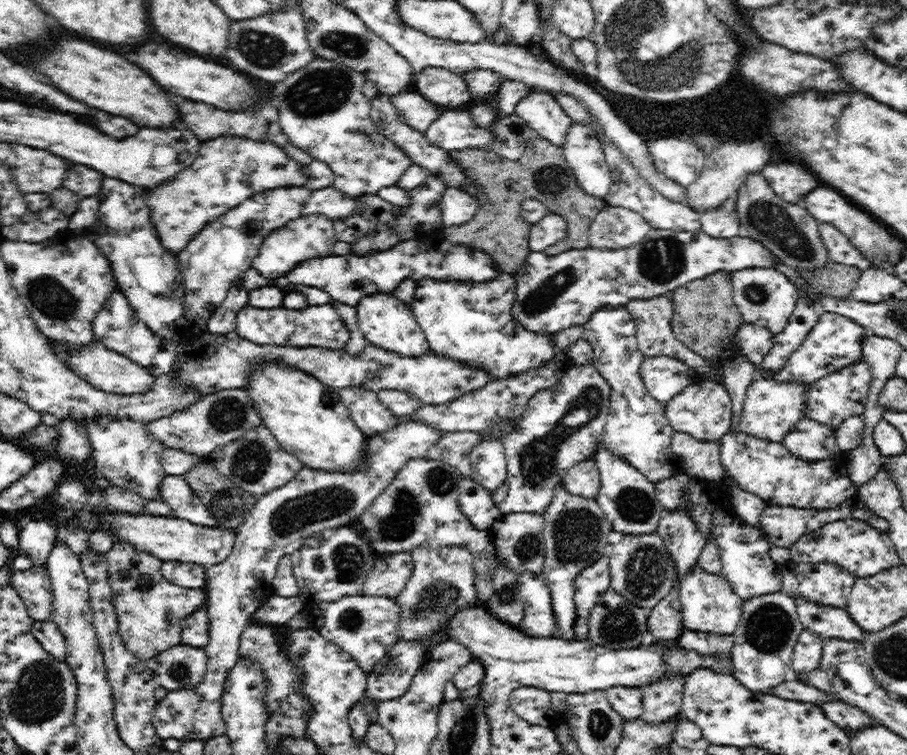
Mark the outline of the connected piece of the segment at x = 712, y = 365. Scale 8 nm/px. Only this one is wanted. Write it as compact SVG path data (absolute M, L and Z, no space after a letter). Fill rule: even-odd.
M670 295L656 296L652 299L632 300L624 306L631 318L635 320L637 328L637 336L635 337L638 349L645 357L654 356L678 356L682 362L692 367L700 375L708 377L708 381L723 385L725 376L722 372L721 362L706 361L704 356L700 356L692 349L688 349L678 338L674 337L672 326L672 317L674 313L674 304Z

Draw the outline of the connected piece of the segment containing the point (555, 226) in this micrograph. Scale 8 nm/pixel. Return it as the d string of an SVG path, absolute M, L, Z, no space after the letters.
M548 213L540 222L531 226L529 248L534 252L543 252L548 246L560 242L567 236L567 222L557 214Z

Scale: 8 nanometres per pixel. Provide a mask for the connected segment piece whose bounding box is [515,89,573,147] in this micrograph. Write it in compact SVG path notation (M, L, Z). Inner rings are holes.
M532 89L525 95L518 102L515 114L523 118L538 135L563 147L573 120L558 105L557 98L544 89Z

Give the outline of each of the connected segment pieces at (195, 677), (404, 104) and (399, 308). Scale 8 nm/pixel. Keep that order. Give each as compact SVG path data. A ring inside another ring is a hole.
M180 643L144 663L158 686L168 691L186 690L205 676L207 654L204 649Z
M414 89L389 96L402 122L414 130L425 133L426 129L440 116L441 107L429 102Z
M374 295L361 301L355 308L358 313L358 327L370 344L396 354L400 359L420 359L432 352L430 342L426 341L417 318L409 306L395 295Z

